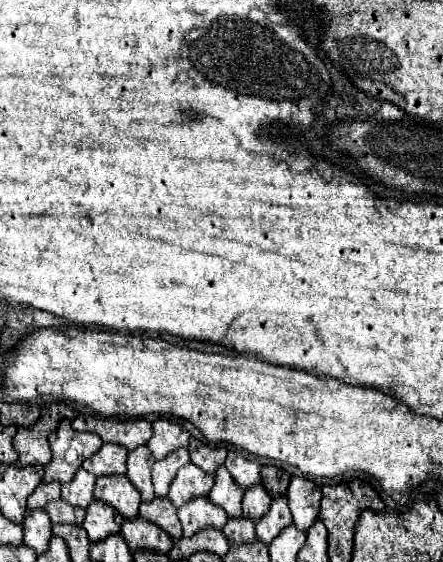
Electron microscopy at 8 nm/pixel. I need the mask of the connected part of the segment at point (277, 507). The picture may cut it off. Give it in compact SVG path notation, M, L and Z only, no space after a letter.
M279 496L279 498L273 500L271 510L261 520L257 520L257 524L255 524L257 540L263 542L263 544L271 544L271 540L283 528L287 528L291 524L293 524L293 518L291 518L291 510L287 506L287 498L285 496Z

